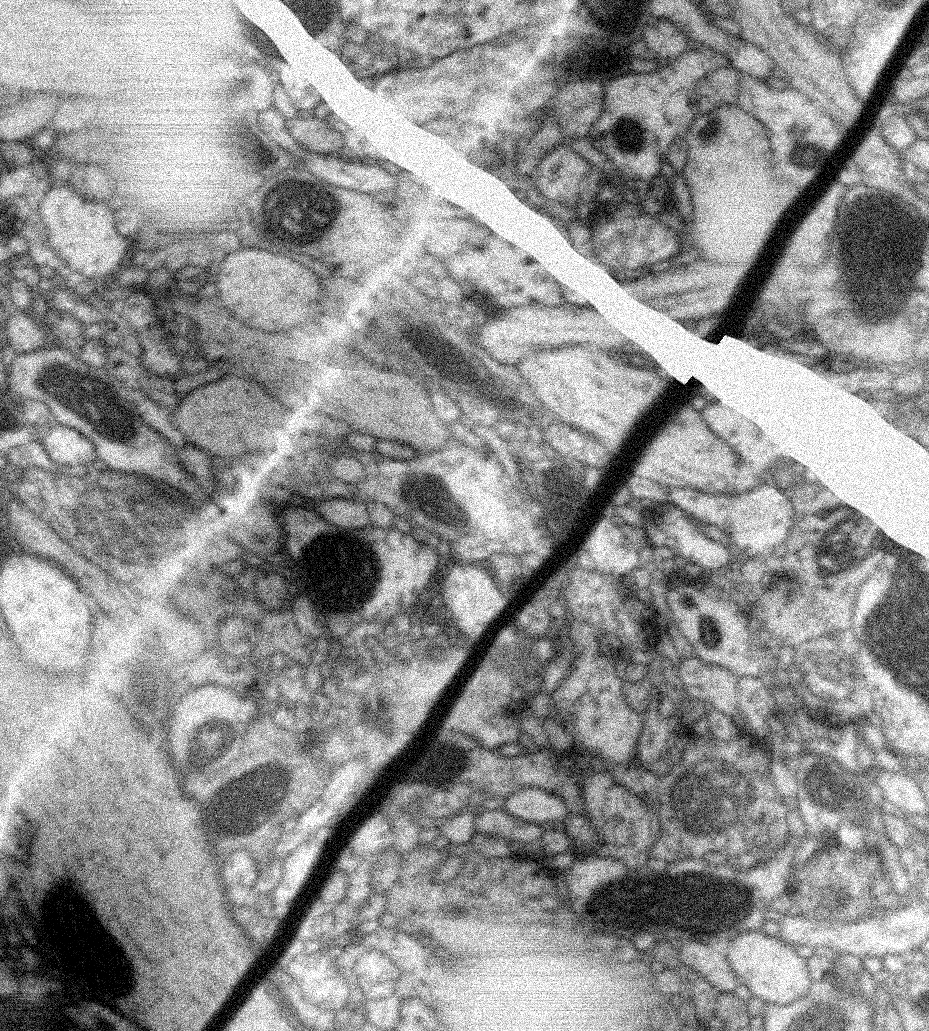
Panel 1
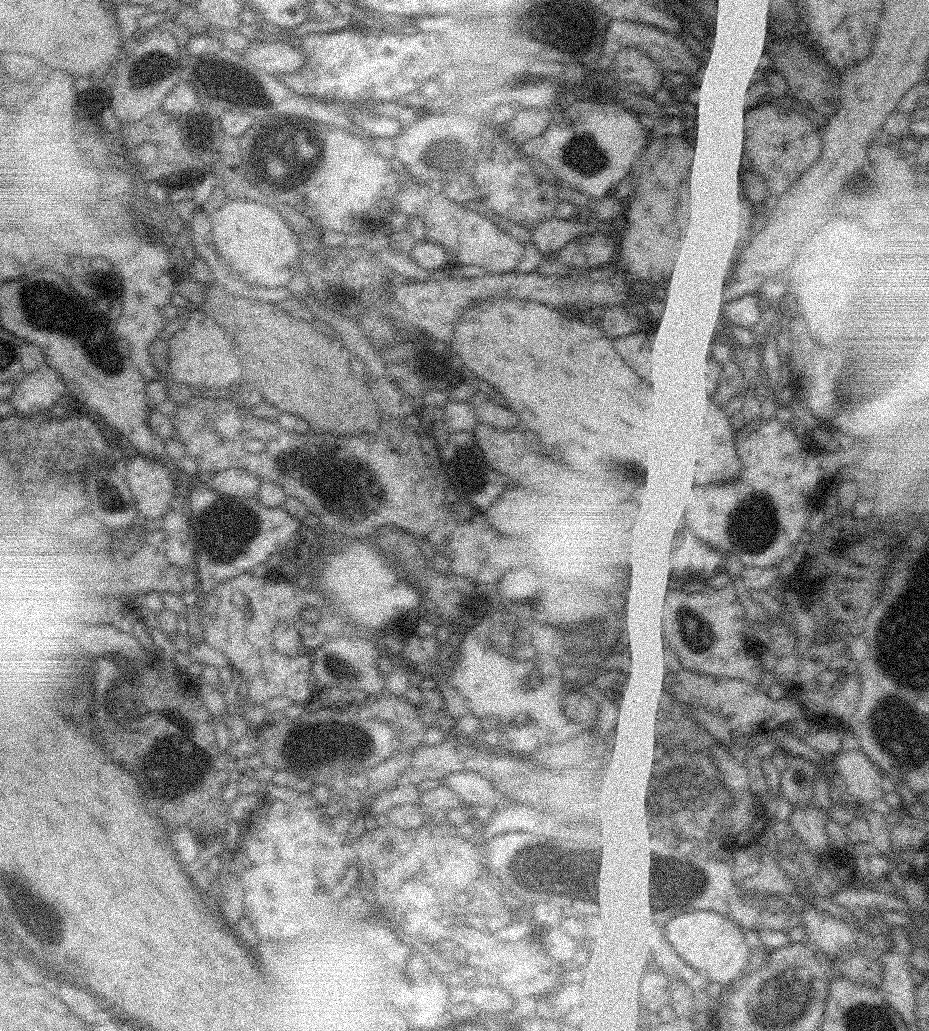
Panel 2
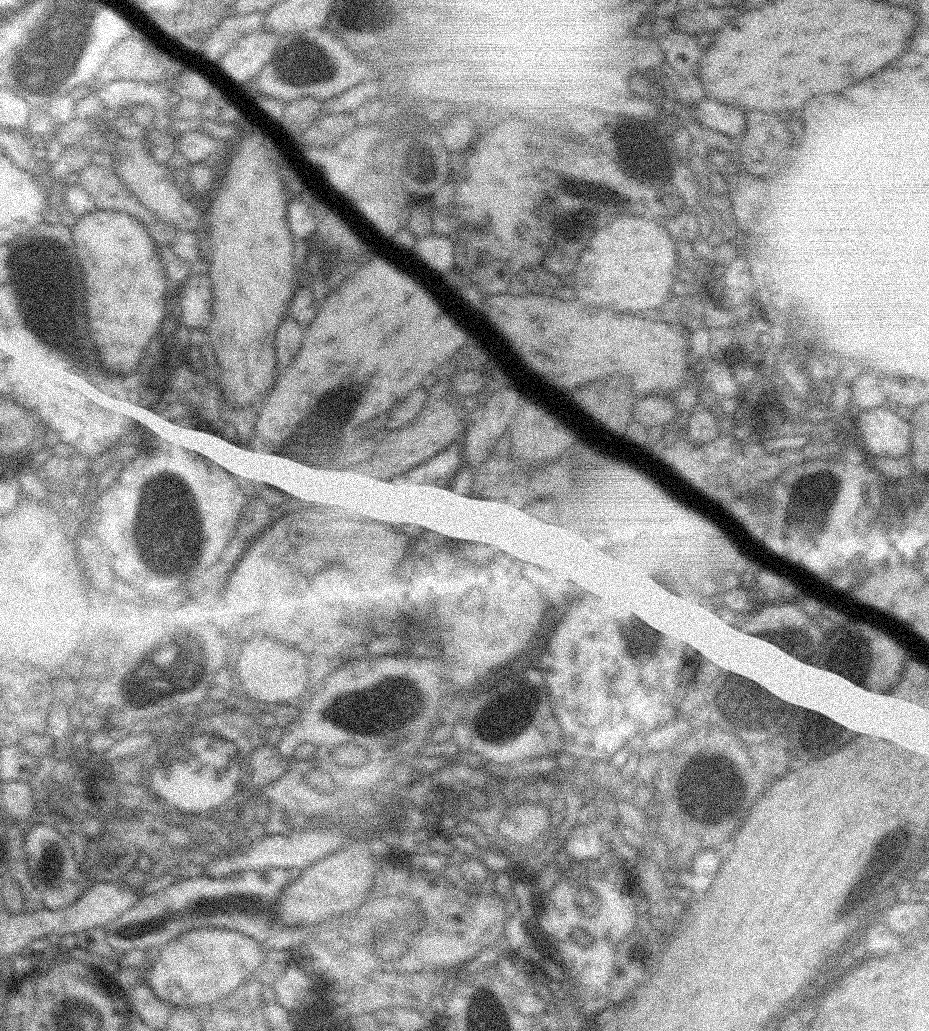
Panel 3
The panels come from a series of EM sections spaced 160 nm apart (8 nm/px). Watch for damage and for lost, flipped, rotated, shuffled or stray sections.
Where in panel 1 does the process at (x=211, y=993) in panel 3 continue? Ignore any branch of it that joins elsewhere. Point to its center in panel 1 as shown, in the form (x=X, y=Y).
(x=771, y=969)

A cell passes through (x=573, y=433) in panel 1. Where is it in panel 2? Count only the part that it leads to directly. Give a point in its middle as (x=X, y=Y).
(x=489, y=412)

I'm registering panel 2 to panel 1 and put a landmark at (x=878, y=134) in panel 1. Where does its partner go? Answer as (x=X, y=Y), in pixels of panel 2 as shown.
(x=915, y=173)

